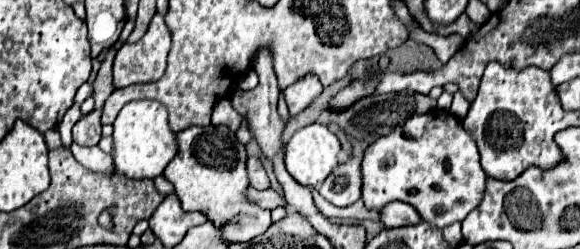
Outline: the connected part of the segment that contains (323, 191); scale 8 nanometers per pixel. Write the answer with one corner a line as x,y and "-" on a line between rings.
353,156
349,158
345,164
339,164
329,176
327,180
321,184
319,188
319,194
329,200
331,204
335,206
351,206
353,202
357,202
361,198
361,168
359,168
359,162
361,162
361,156

